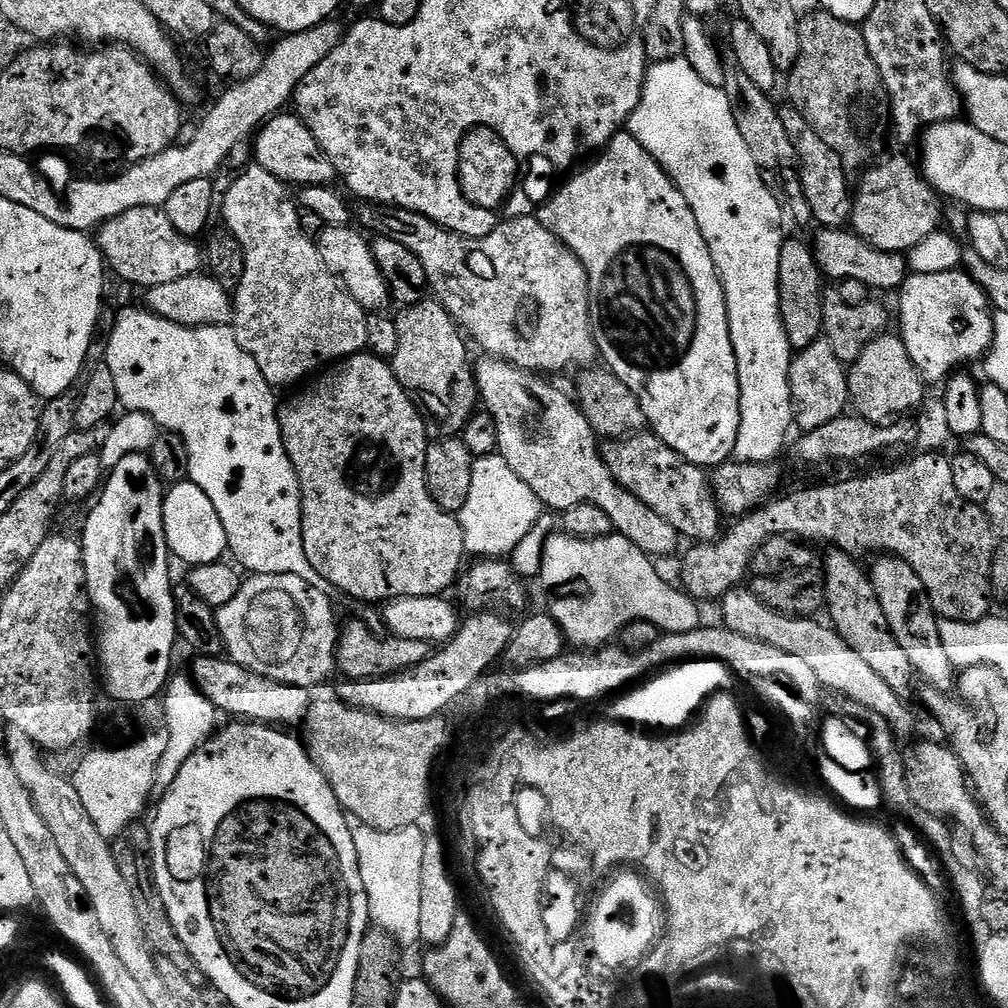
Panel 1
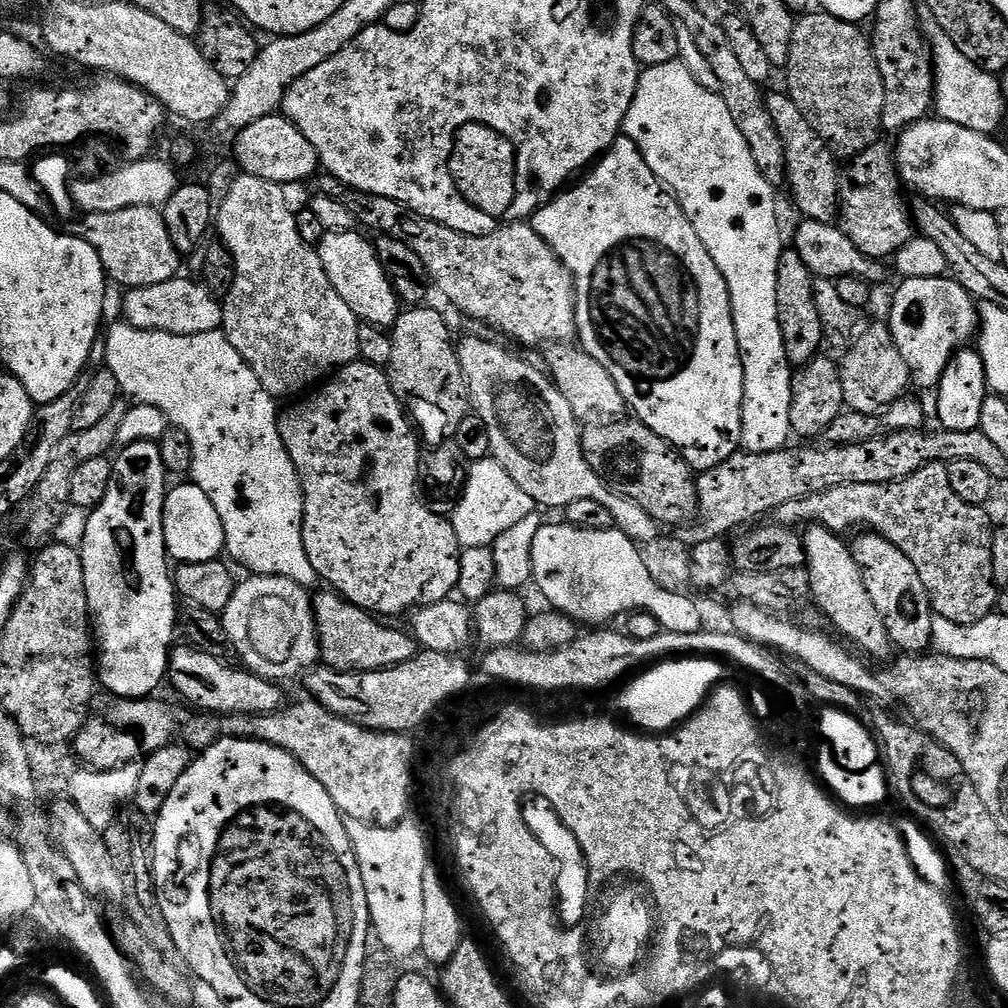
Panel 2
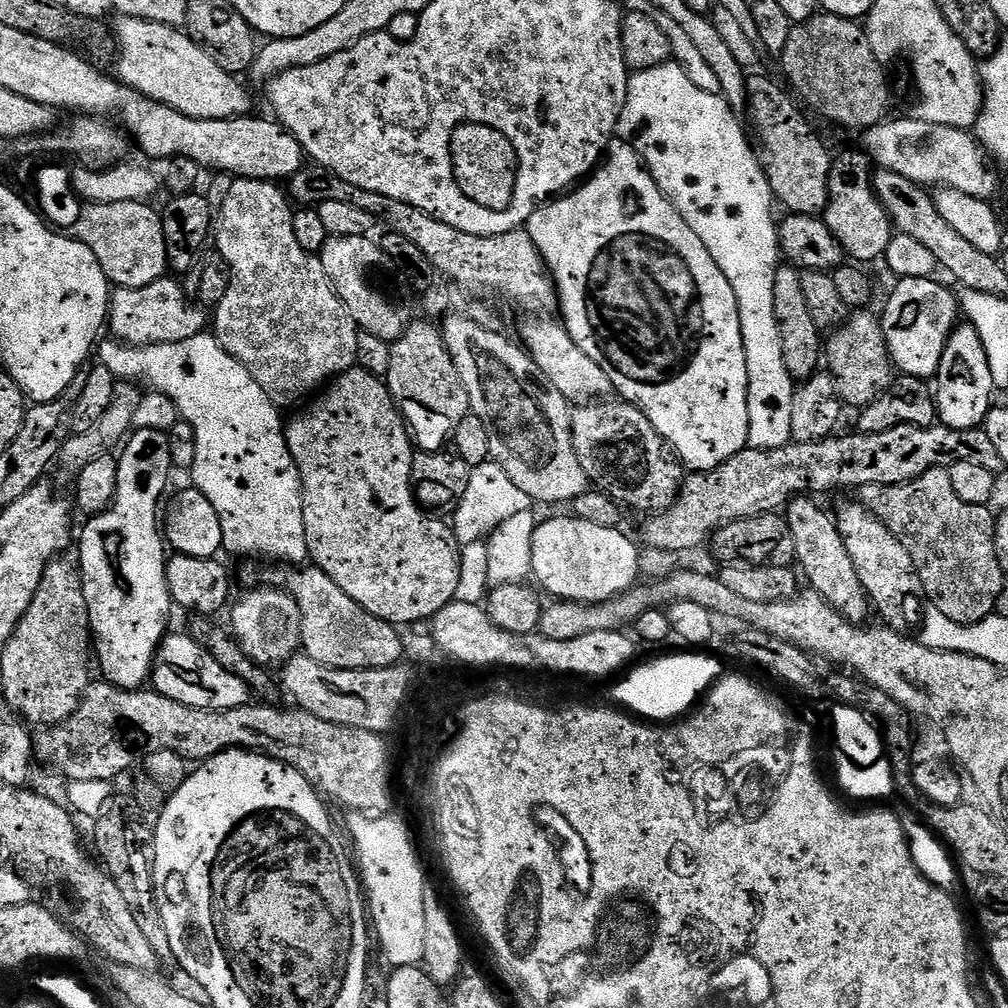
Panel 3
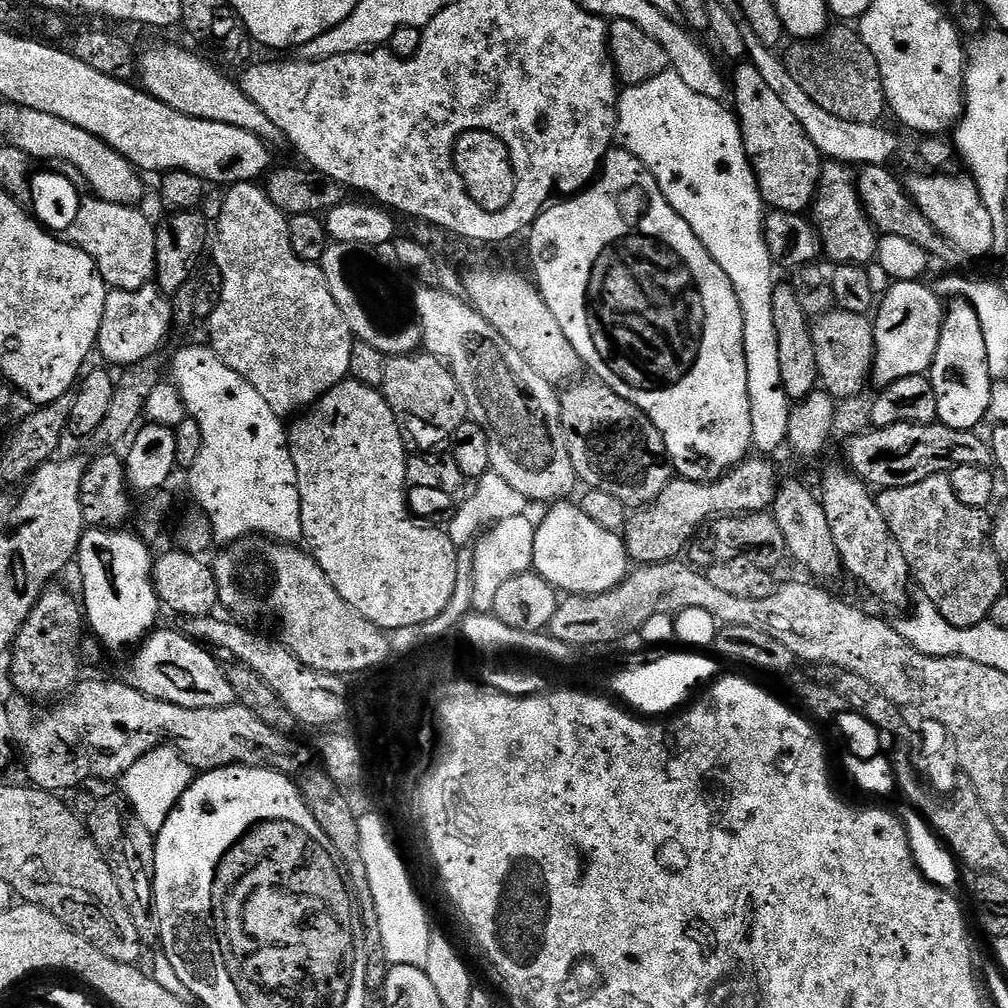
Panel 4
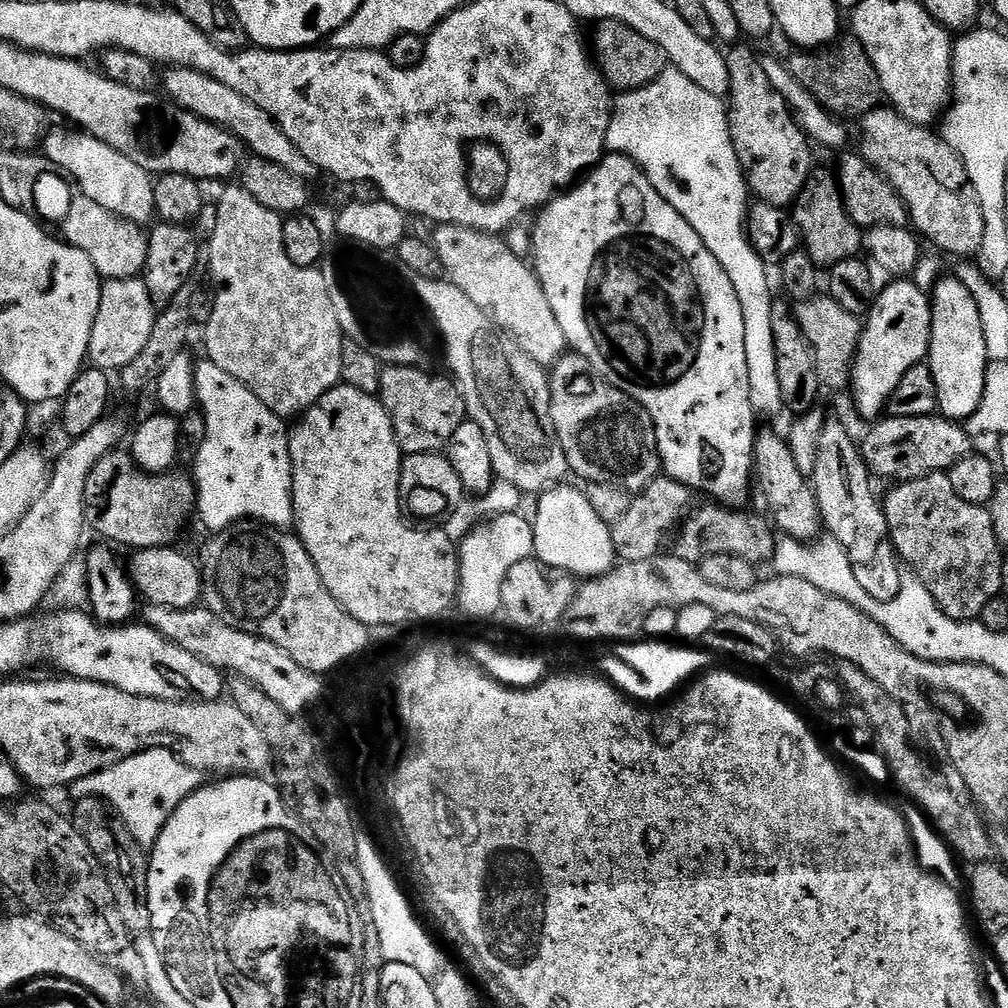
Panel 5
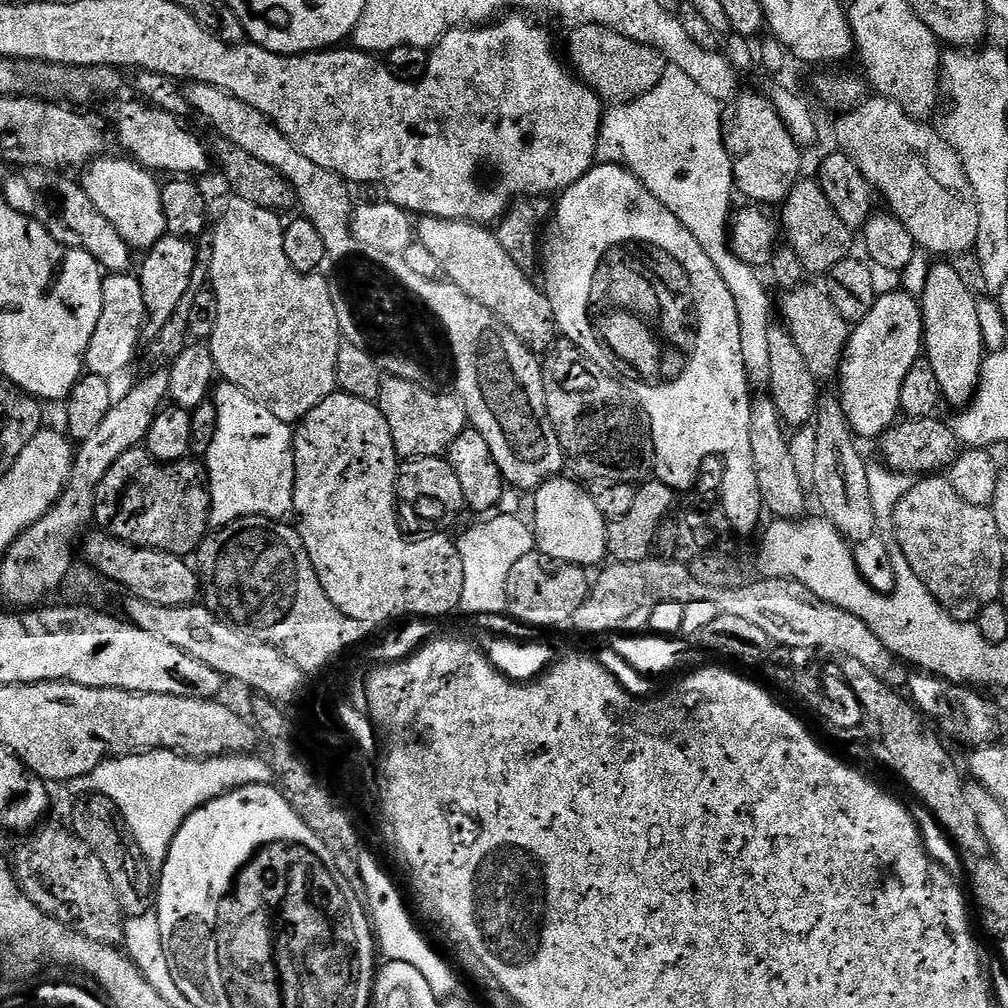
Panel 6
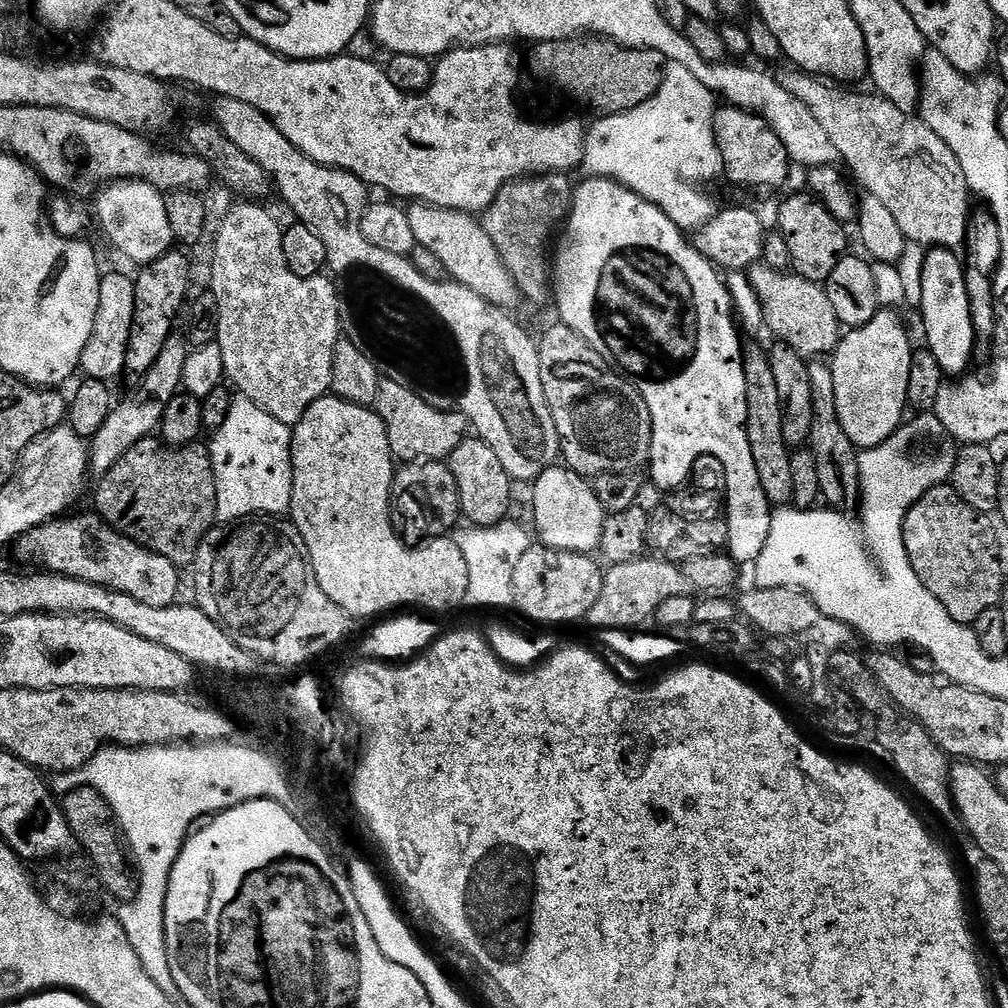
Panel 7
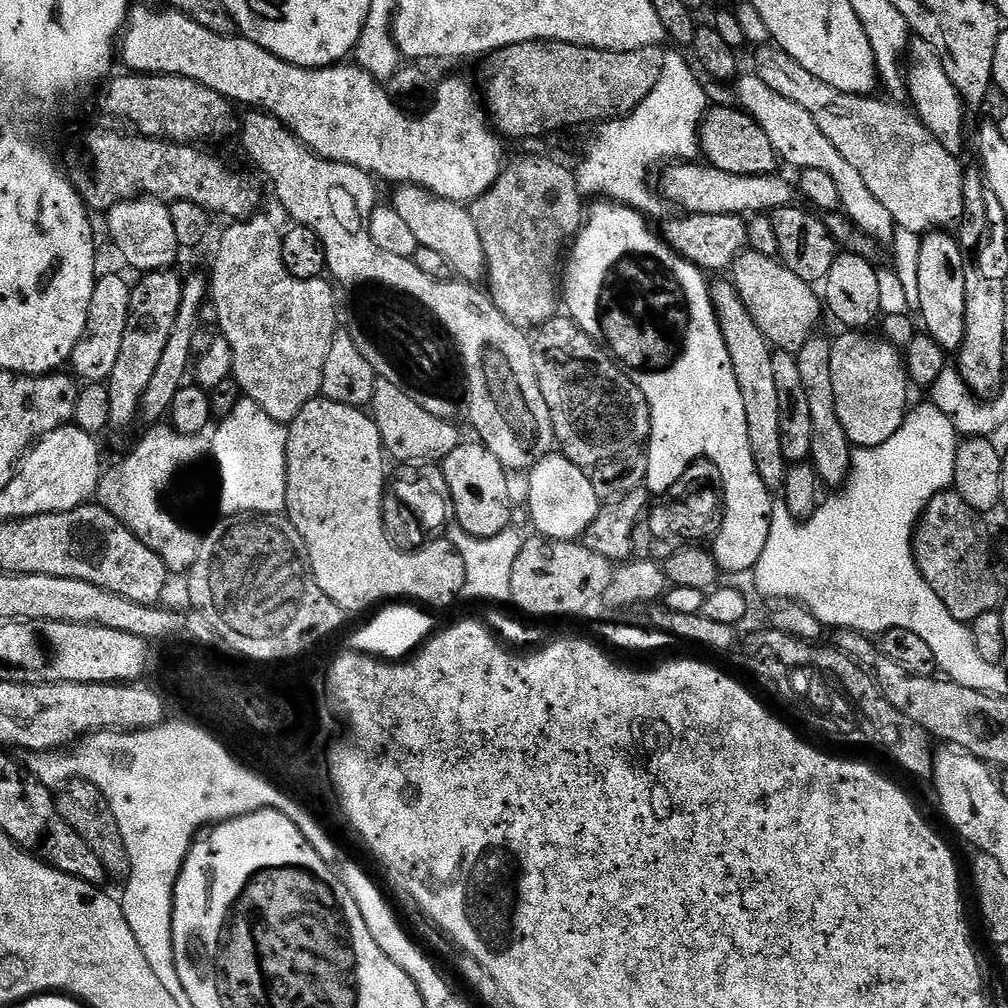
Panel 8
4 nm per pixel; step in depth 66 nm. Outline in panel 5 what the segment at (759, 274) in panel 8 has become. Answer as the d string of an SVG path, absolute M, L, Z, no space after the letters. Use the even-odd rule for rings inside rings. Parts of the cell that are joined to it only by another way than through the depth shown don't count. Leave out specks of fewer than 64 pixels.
M821 294L812 300L802 300L795 305L796 321L802 326L802 334L810 338L810 346L814 346L814 358L818 366L818 378L825 389L833 388L840 392L849 387L852 379L852 366L856 362L856 351L862 331L861 317L850 314L850 310L842 310L831 295Z

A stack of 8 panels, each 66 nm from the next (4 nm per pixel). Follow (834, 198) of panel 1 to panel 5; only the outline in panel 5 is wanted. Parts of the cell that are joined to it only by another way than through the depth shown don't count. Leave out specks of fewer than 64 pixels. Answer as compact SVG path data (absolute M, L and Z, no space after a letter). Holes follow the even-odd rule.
M737 42L726 52L726 70L730 70L732 83L727 105L728 125L734 150L748 181L749 193L759 203L788 208L795 205L814 171L813 145L808 133L801 128L796 113L788 107L782 94L770 86L770 78L766 78L766 70L762 70L761 53L747 46L752 47Z

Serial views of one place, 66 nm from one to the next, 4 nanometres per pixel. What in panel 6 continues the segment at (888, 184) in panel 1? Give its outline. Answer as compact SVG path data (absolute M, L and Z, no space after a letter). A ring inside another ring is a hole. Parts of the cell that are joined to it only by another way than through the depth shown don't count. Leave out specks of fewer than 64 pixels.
M801 178L794 186L794 190L790 190L790 194L784 199L782 211L784 211L782 232L786 237L787 247L792 248L794 254L798 254L805 273L830 273L834 270L834 266L838 266L838 262L847 260L853 255L853 229L848 228L846 222L842 222L842 218L830 204L830 198L822 192L819 179Z

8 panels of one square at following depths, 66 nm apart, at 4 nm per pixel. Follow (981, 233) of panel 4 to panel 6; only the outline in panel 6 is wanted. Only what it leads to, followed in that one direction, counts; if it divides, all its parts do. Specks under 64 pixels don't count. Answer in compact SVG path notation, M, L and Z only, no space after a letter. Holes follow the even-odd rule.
M873 95L863 100L849 112L839 117L840 125L836 128L836 140L839 151L845 152L862 170L862 174L876 189L877 193L889 204L891 215L899 218L902 226L910 230L910 238L914 238L917 249L933 252L936 258L956 258L963 252L971 253L976 246L980 233L980 211L974 198L974 190L970 186L970 178L966 178L966 170L958 158L958 154L945 142L943 135L931 123L915 120L898 102L890 102L884 96Z

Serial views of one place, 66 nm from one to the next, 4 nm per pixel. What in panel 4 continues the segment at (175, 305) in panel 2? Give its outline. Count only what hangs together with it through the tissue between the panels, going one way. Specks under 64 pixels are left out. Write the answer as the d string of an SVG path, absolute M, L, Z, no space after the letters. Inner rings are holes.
M146 283L138 290L113 288L102 310L98 352L109 360L109 365L137 364L161 351L159 348L163 346L171 328L174 328L171 299L155 283Z

